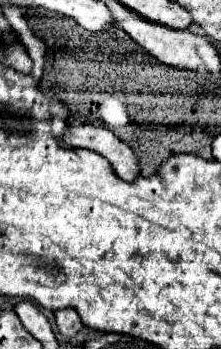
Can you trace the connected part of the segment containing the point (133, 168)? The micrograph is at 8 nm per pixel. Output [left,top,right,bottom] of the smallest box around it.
[63,125,139,183]

